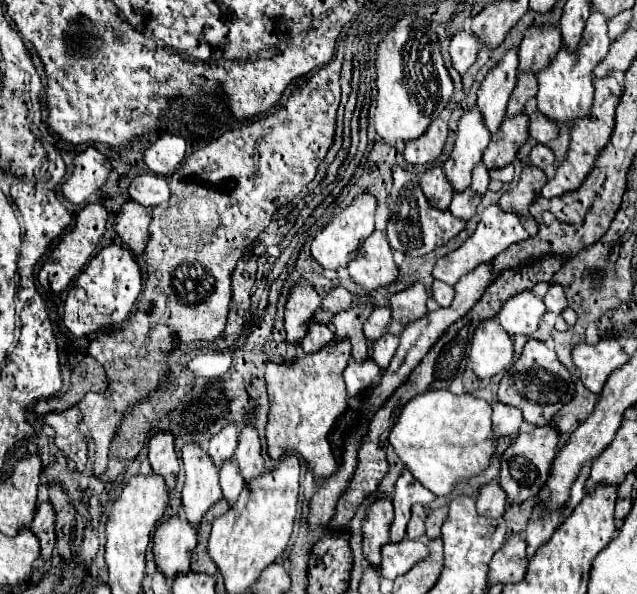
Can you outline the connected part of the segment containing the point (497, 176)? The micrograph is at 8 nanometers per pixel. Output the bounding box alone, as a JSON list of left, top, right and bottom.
[490,164,514,184]

